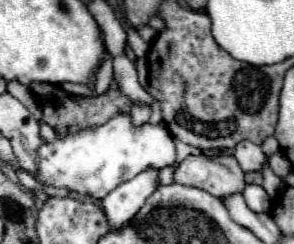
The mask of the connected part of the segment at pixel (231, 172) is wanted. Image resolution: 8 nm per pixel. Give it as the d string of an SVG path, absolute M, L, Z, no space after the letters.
M190 155L178 165L174 181L224 197L244 189L244 171L232 155Z

